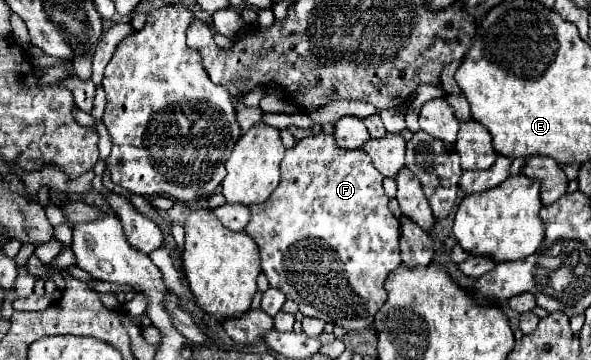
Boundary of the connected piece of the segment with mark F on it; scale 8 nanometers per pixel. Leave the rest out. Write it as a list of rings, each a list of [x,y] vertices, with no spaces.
[[[315,134],[315,136],[307,136],[303,140],[297,142],[295,148],[287,150],[283,162],[281,162],[281,182],[277,186],[277,190],[261,204],[251,204],[249,210],[251,210],[251,220],[249,224],[245,226],[245,232],[255,240],[255,244],[259,246],[259,252],[261,252],[261,270],[265,272],[269,284],[273,288],[283,288],[285,282],[289,282],[289,274],[293,274],[293,280],[297,282],[295,284],[295,290],[287,286],[287,292],[291,294],[289,298],[295,298],[293,302],[297,302],[299,306],[299,312],[303,316],[311,316],[311,318],[319,318],[323,322],[331,322],[331,324],[337,324],[337,326],[343,326],[343,328],[349,328],[349,330],[363,330],[367,326],[373,324],[375,320],[375,314],[379,312],[379,308],[385,304],[387,300],[387,292],[383,288],[383,282],[385,278],[401,264],[401,252],[399,252],[399,238],[401,238],[401,224],[399,224],[399,218],[395,218],[389,208],[387,208],[387,202],[389,198],[385,196],[383,192],[383,176],[375,170],[375,166],[371,164],[371,160],[367,158],[367,154],[363,150],[345,150],[345,148],[337,148],[335,144],[335,138],[331,134]]]

